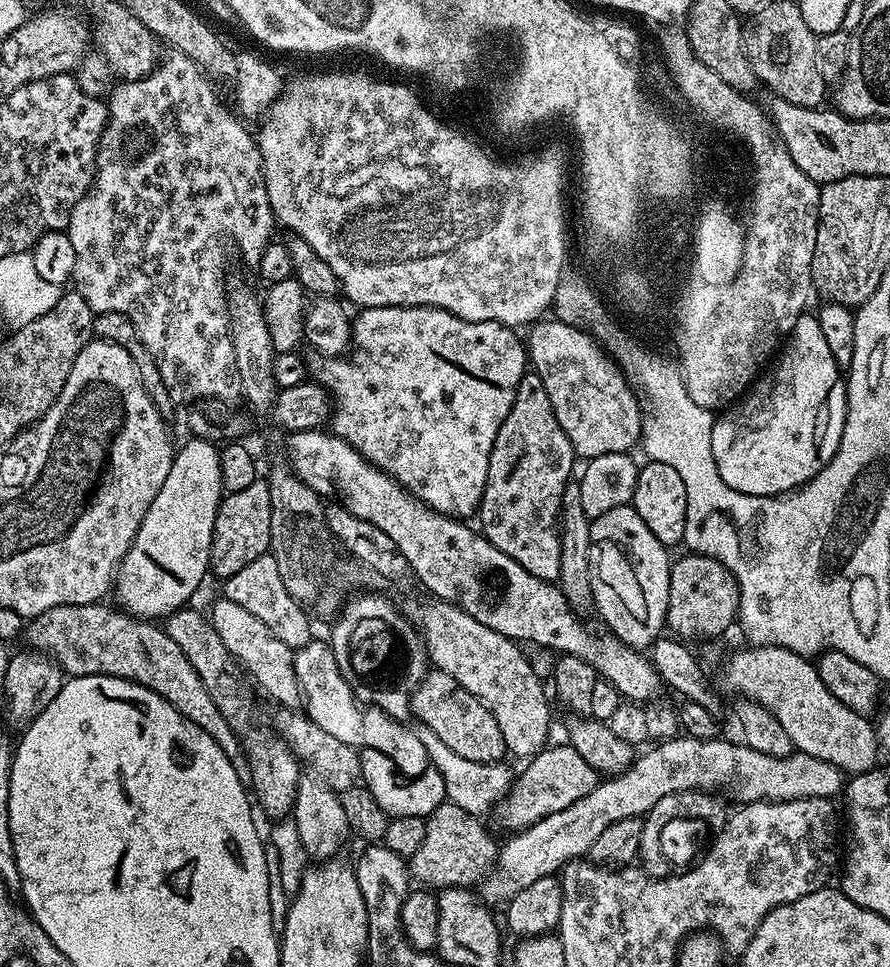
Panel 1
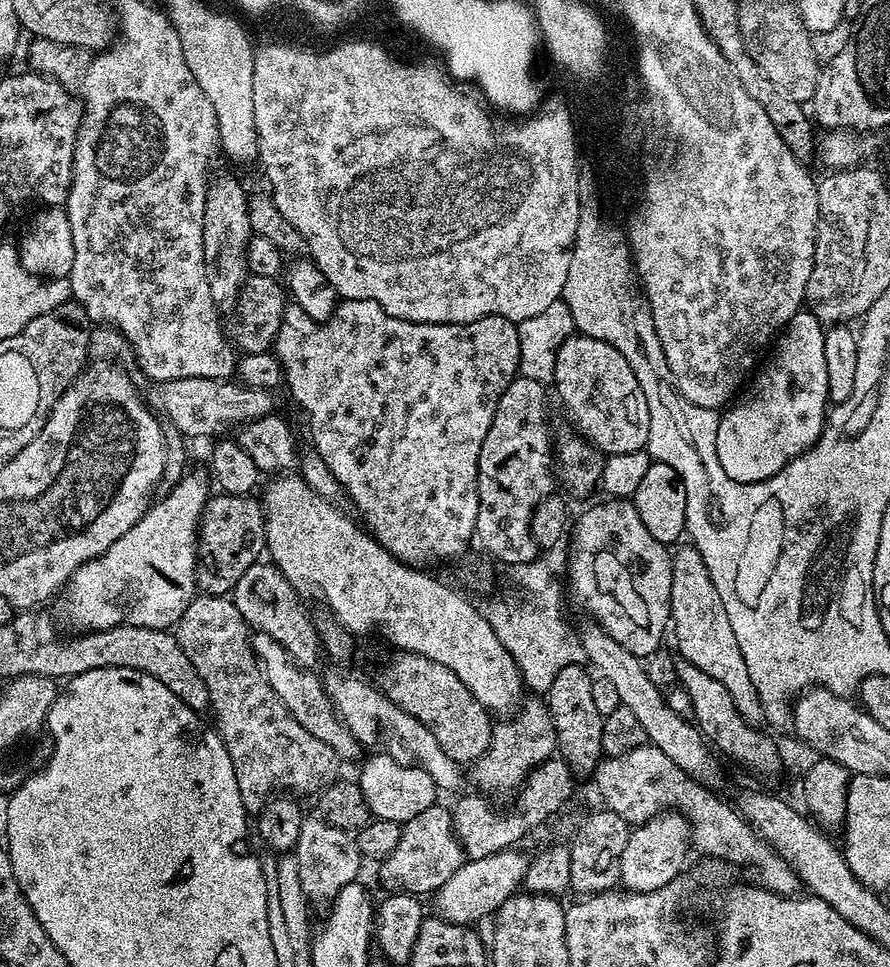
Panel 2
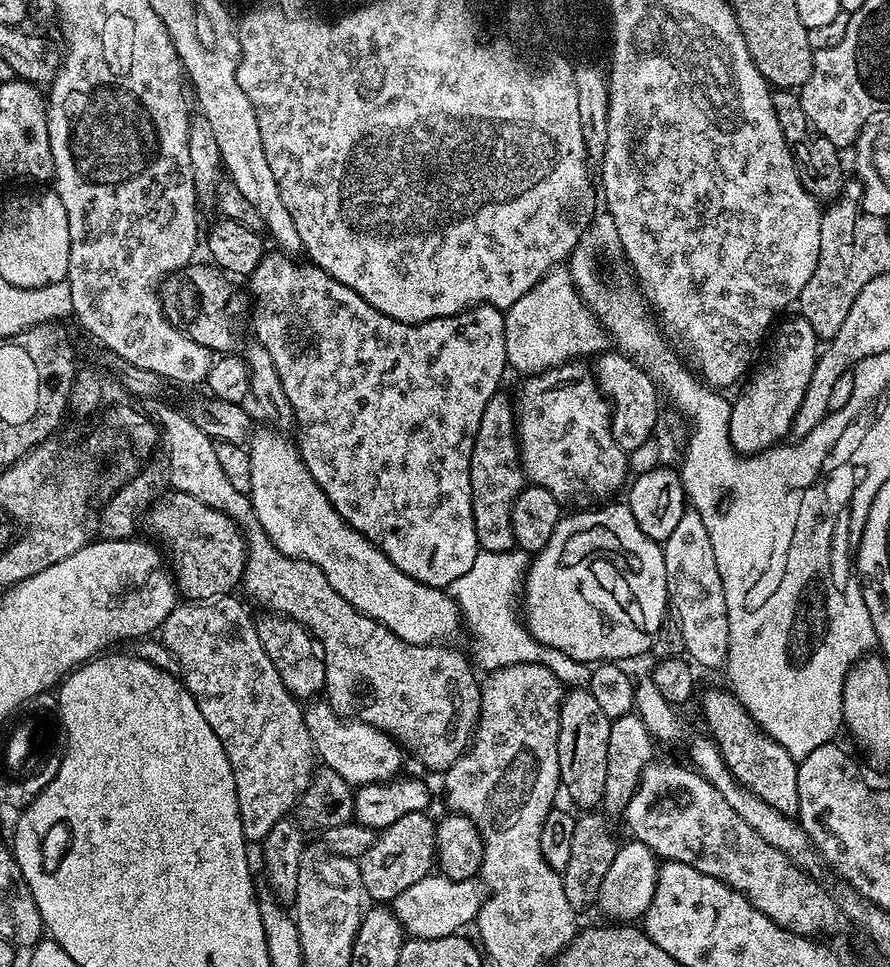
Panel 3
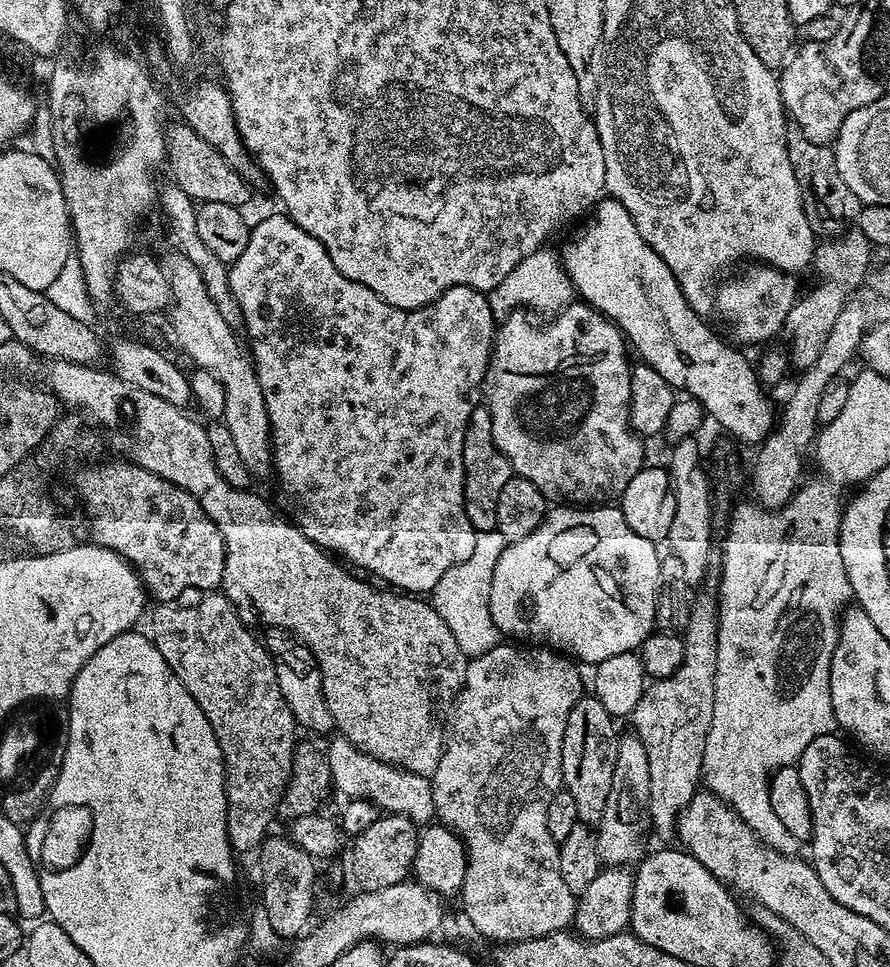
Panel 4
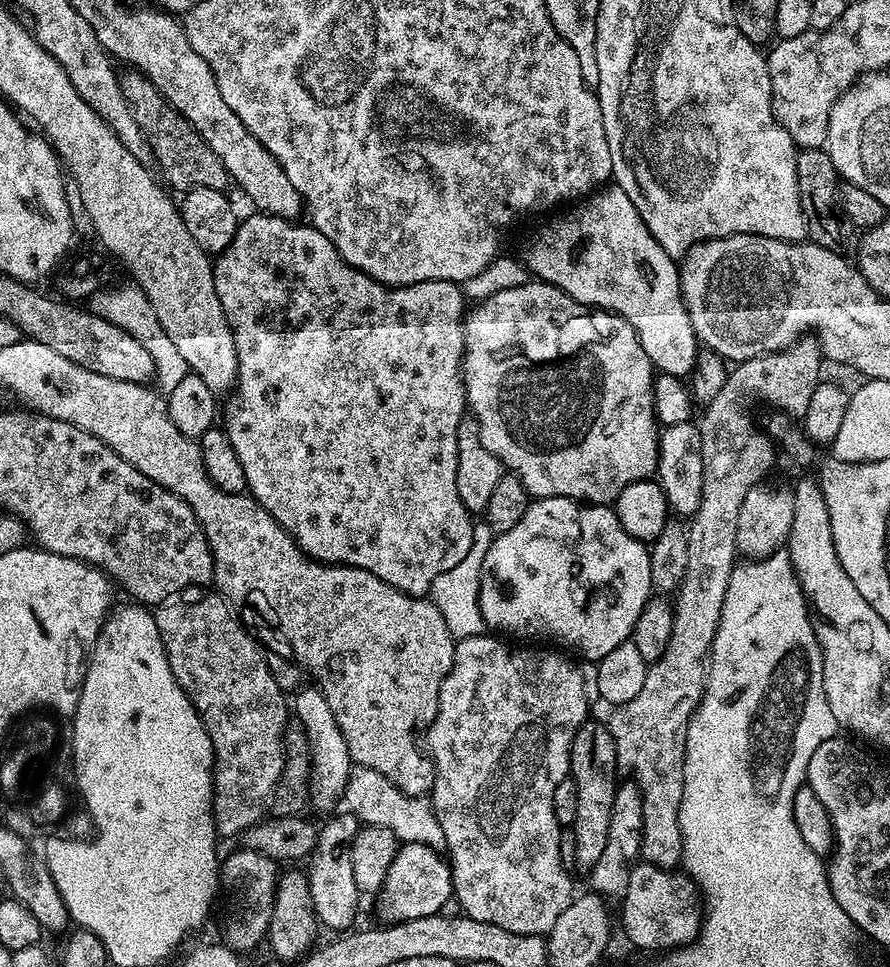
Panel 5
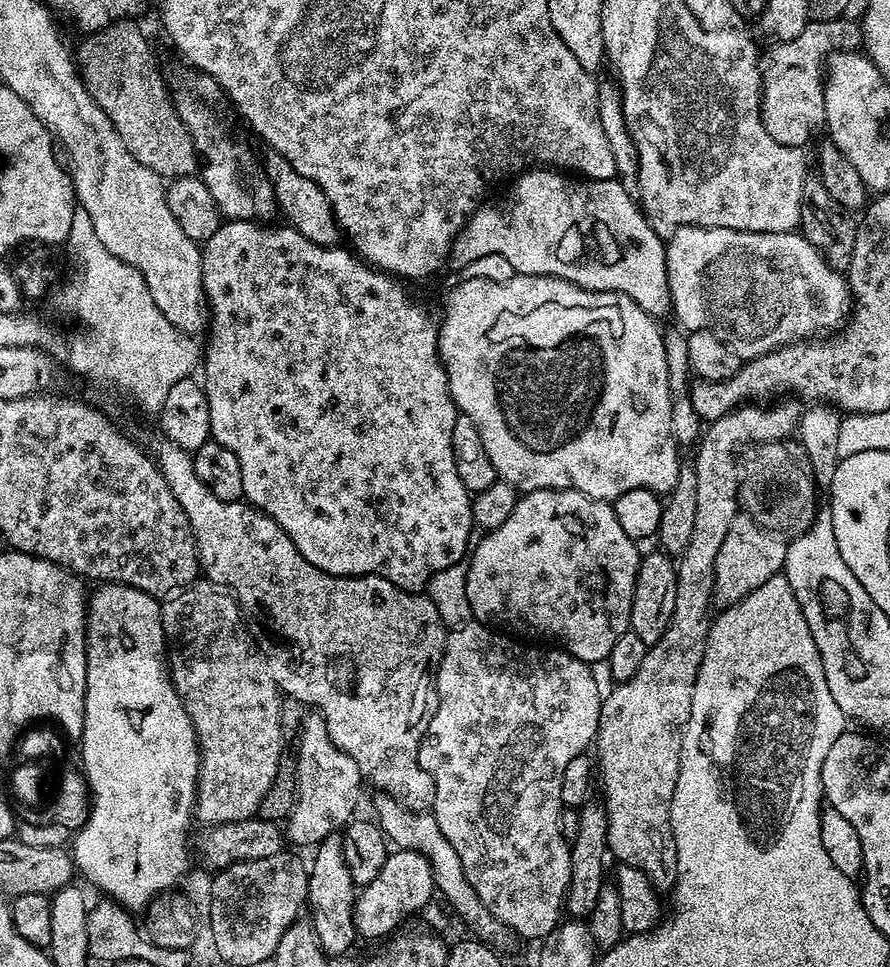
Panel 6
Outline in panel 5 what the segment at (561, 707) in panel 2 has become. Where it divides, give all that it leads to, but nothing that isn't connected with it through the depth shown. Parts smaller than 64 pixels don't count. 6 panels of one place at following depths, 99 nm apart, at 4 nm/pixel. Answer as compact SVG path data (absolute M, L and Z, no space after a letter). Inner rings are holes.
M595 718L584 721L584 725L574 734L574 742L570 750L570 778L578 790L578 814L570 830L576 839L574 856L575 867L581 868L584 874L591 872L598 858L605 849L606 838L609 837L611 810L614 808L615 794L618 785L618 769L616 767L616 751L614 738L610 734L607 723L600 724Z

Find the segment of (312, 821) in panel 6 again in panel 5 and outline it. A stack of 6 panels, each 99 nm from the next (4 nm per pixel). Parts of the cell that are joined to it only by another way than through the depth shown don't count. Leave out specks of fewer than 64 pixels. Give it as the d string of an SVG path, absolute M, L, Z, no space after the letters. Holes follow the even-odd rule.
M315 686L304 688L294 700L295 719L302 722L306 730L306 738L310 738L310 758L312 759L312 790L310 800L315 804L332 804L343 797L346 782L353 770L352 755L346 746L346 738L342 738L342 730L338 730L338 722L334 722L334 710L330 710L330 702Z

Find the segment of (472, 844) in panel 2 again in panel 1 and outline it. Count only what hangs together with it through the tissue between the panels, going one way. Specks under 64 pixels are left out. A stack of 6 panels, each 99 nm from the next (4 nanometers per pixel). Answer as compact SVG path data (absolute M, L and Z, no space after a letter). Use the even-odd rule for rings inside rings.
M567 742L553 743L545 746L527 761L524 773L515 777L510 791L500 799L494 809L494 817L504 828L509 828L509 833L515 834L525 828L534 826L542 818L550 814L558 814L558 810L566 810L566 806L574 806L578 798L586 798L590 790L598 782L598 773L592 769L590 762L578 754L572 745Z

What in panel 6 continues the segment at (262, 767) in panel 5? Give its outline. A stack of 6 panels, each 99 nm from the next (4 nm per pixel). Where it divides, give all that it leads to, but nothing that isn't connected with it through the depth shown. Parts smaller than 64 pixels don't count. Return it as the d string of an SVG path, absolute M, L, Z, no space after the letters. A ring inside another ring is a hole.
M211 582L189 584L187 588L167 597L161 603L160 617L165 641L180 640L180 644L173 648L171 645L166 663L172 684L176 687L178 698L194 726L196 740L200 744L195 819L204 826L248 820L259 813L262 798L266 798L266 790L270 790L274 774L278 774L278 762L282 755L280 747L286 744L280 725L282 693L268 669L268 657L261 645L259 648L252 641L240 605L225 589Z

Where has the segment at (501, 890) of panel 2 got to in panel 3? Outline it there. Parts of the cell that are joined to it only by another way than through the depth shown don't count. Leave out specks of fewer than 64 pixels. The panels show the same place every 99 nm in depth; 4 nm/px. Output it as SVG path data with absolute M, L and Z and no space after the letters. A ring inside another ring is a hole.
M430 874L422 882L406 886L402 894L390 901L390 907L409 937L446 938L463 933L464 927L475 921L485 895L486 889L479 879L451 880L442 874Z

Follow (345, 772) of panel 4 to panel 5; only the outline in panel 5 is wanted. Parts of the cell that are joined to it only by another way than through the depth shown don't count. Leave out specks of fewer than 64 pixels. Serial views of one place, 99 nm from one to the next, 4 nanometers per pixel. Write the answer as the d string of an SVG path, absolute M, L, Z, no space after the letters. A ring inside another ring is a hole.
M353 767L350 778L346 782L346 790L342 804L347 811L353 812L361 825L369 828L388 828L396 835L397 841L409 844L418 841L437 850L446 849L446 838L442 834L442 826L438 826L438 818L432 809L428 796L407 796L390 778L382 778L378 770Z

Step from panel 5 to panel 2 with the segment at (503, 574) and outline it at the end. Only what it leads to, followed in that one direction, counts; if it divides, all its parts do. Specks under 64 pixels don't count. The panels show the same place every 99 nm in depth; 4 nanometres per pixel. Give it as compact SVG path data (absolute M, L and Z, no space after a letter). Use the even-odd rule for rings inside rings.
M608 498L605 501L605 504L586 509L571 529L572 557L568 560L568 576L572 579L572 592L584 603L587 615L600 624L615 642L621 643L630 654L645 658L661 647L663 640L660 639L670 628L670 552L656 541L646 526L642 526L642 518L638 518L638 510L631 499Z

